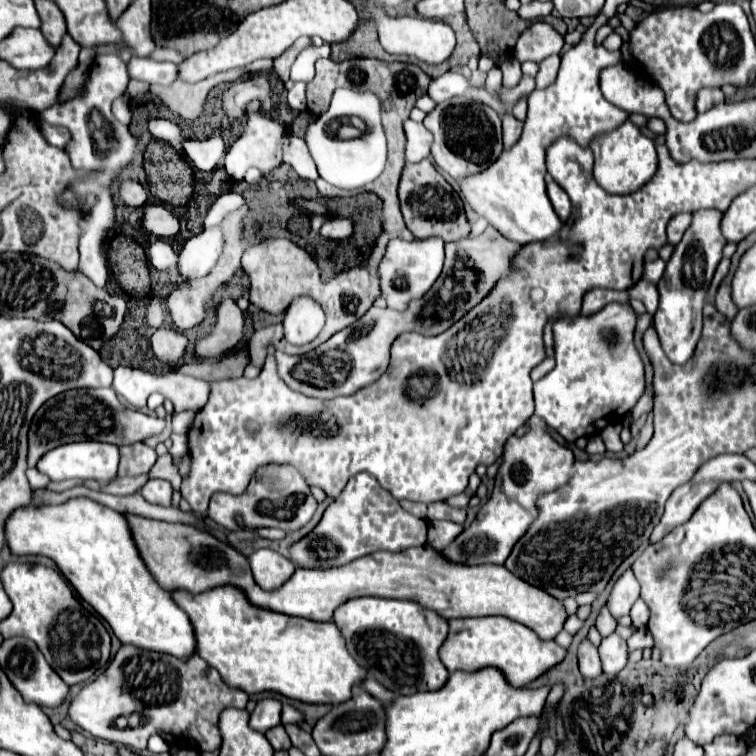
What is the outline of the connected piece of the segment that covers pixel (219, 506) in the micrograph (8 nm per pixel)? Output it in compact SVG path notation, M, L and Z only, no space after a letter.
M266 464L256 470L244 494L240 496L214 494L210 500L208 516L228 530L238 530L238 518L240 518L240 522L244 522L250 528L270 526L270 528L282 528L284 532L292 532L304 526L312 518L314 510L316 510L316 500L296 468L288 464Z

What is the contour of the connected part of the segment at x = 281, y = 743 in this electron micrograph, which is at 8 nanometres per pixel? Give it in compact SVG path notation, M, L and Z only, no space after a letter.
M278 724L278 726L270 728L270 730L266 730L266 738L268 738L268 742L272 744L274 750L290 748L290 746L292 746L292 744L290 744L290 738L288 738L288 734L286 734L286 730L284 730L282 724Z

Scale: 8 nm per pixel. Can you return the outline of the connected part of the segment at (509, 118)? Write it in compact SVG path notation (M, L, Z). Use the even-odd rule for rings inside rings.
M506 112L506 114L502 116L504 148L508 148L508 146L512 146L512 144L516 144L516 142L518 142L518 138L520 138L520 134L522 134L522 126L524 126L524 122L516 120L510 112Z

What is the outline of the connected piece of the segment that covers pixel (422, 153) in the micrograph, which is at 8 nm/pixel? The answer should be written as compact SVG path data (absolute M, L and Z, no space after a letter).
M404 120L404 136L406 136L406 160L408 162L420 162L420 158L430 156L430 146L432 146L432 134L428 130L414 122L414 120Z

